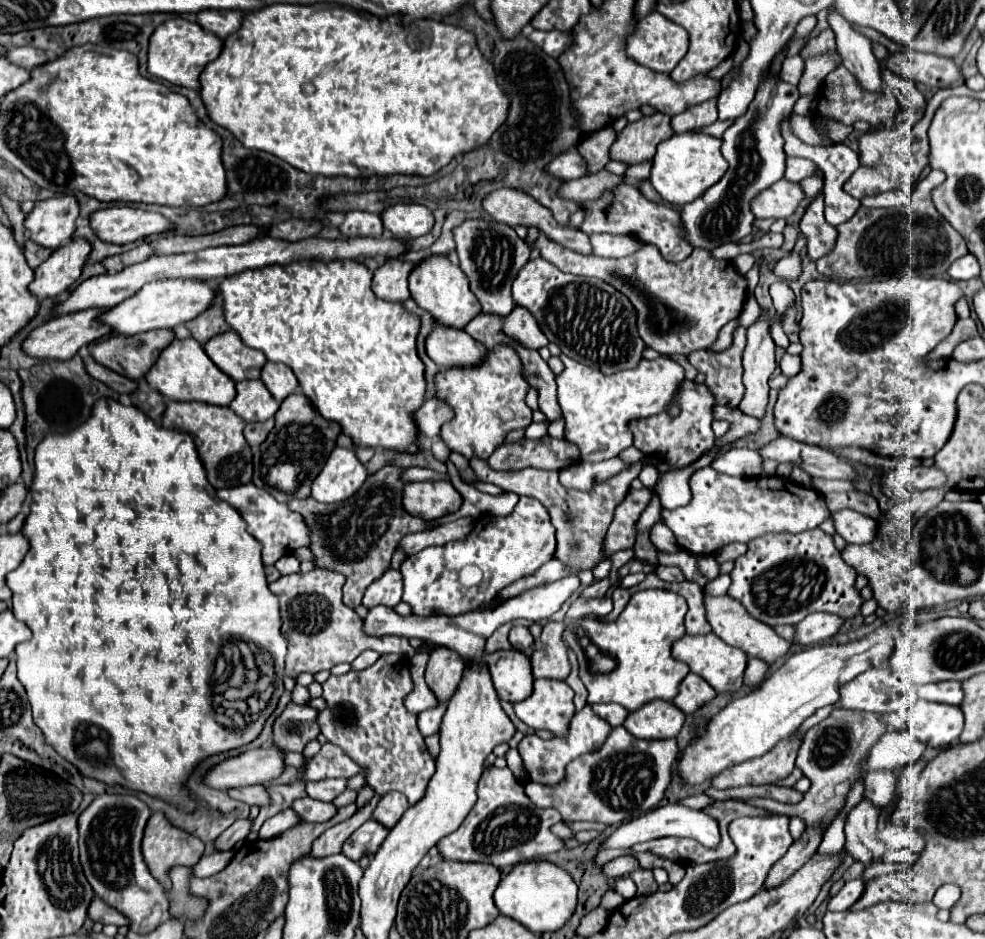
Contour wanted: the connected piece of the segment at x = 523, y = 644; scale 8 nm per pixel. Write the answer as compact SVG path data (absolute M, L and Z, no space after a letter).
M513 626L509 630L509 642L515 650L521 650L521 648L529 648L533 644L533 636L529 632L529 628L525 626Z

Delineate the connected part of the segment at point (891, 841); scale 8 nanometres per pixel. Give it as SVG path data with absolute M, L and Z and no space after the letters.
M885 826L877 830L877 838L883 840L891 850L909 848L913 852L921 852L925 848L925 840L917 830L907 830L905 826Z

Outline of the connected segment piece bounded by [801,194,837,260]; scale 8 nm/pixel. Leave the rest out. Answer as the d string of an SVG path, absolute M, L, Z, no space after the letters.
M821 194L807 208L807 212L801 220L801 232L807 236L807 250L809 250L811 260L817 260L817 258L825 256L827 252L831 252L835 238L837 238L837 230L825 222Z

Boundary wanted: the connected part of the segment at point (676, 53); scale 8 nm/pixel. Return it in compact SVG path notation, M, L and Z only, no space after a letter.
M651 12L645 18L641 18L635 26L635 30L627 36L625 52L629 58L633 58L637 64L653 68L655 72L671 72L677 62L687 54L689 50L689 34L679 24L667 20L659 12Z

